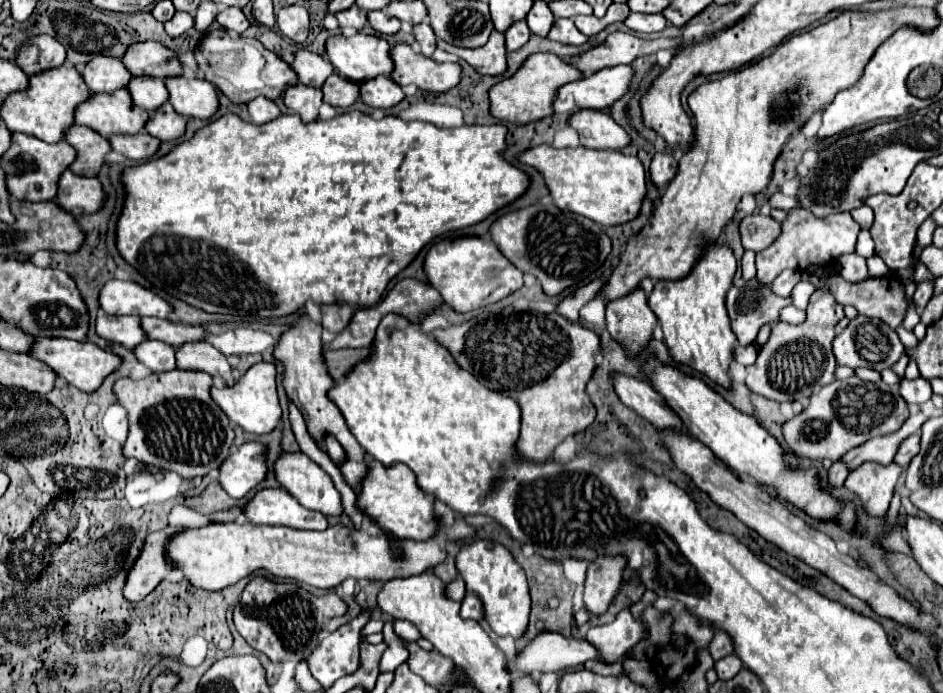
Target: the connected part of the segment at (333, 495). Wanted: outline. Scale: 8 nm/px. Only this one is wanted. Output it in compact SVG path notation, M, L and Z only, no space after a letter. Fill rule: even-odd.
M282 453L282 457L276 461L276 479L304 507L320 511L326 517L344 513L342 497L330 475L304 453Z

